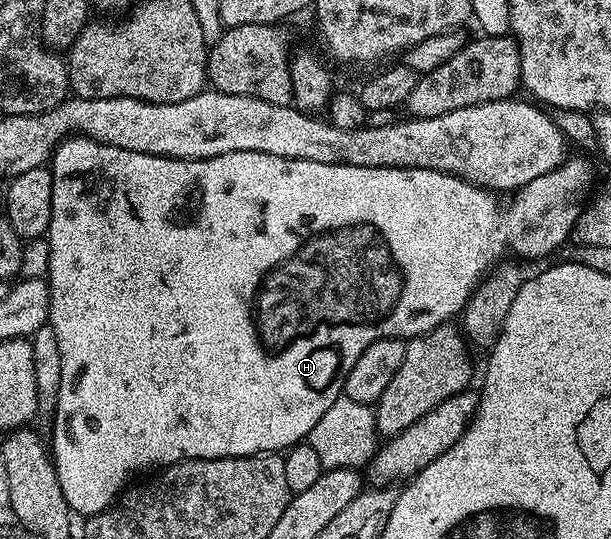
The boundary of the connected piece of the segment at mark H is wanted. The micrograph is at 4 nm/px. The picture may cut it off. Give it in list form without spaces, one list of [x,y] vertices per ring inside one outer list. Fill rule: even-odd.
[[[70,135],[70,136],[69,136],[69,138],[68,138],[68,139],[65,139],[65,140],[64,140],[64,141],[62,141],[62,143],[61,143],[61,144],[60,144],[60,145],[58,145],[58,146],[57,146],[57,147],[56,147],[56,148],[55,148],[55,149],[54,149],[54,150],[53,150],[53,158],[52,158],[52,160],[51,160],[51,170],[52,170],[52,172],[53,172],[53,188],[52,188],[52,189],[51,189],[51,221],[50,221],[50,222],[49,222],[49,230],[48,230],[48,232],[47,232],[47,238],[48,238],[48,241],[49,241],[49,273],[48,273],[48,276],[47,276],[47,282],[48,282],[48,285],[49,285],[49,322],[48,322],[48,326],[51,326],[51,327],[53,327],[53,328],[54,328],[54,329],[55,329],[55,338],[57,338],[57,340],[58,340],[58,341],[59,341],[59,357],[63,357],[63,377],[62,377],[62,378],[61,378],[61,380],[60,380],[60,381],[59,381],[59,393],[58,393],[58,394],[57,394],[57,410],[56,410],[56,411],[54,411],[54,412],[52,412],[52,415],[51,415],[51,419],[53,419],[53,443],[52,443],[52,439],[51,439],[51,454],[52,454],[52,457],[53,457],[53,464],[54,464],[54,465],[55,465],[55,469],[56,469],[56,470],[57,470],[57,476],[58,476],[58,477],[59,477],[59,485],[63,485],[63,497],[64,497],[64,498],[65,498],[65,500],[66,500],[66,501],[67,501],[67,505],[68,505],[68,506],[69,506],[69,509],[70,509],[70,512],[73,512],[73,513],[76,513],[76,514],[77,514],[77,511],[78,511],[78,513],[79,513],[79,514],[81,514],[81,517],[88,517],[88,516],[90,516],[90,515],[98,515],[98,514],[99,514],[99,513],[100,513],[100,512],[101,512],[101,511],[106,511],[106,509],[107,509],[107,508],[109,508],[109,507],[110,507],[110,506],[111,506],[111,505],[112,505],[112,504],[113,504],[113,502],[115,502],[115,500],[116,500],[116,498],[117,498],[117,496],[118,496],[118,495],[120,495],[120,494],[121,494],[121,492],[122,492],[122,491],[124,491],[124,490],[126,490],[126,487],[127,487],[127,484],[128,484],[128,483],[129,483],[129,482],[130,482],[130,480],[129,480],[129,481],[128,481],[128,479],[129,479],[129,478],[131,478],[131,477],[132,477],[132,475],[133,475],[133,474],[135,474],[135,473],[136,473],[136,471],[149,471],[149,472],[145,472],[145,473],[153,473],[153,472],[156,472],[156,471],[157,471],[157,470],[158,470],[158,469],[160,469],[160,468],[163,468],[163,467],[169,467],[169,466],[170,466],[170,465],[171,465],[171,464],[173,464],[173,463],[181,463],[181,462],[182,462],[182,461],[183,461],[183,460],[185,460],[185,459],[226,459],[226,458],[227,458],[227,457],[239,457],[239,456],[240,456],[240,455],[260,455],[260,454],[262,454],[262,453],[281,453],[281,452],[284,452],[284,451],[285,451],[285,450],[286,450],[286,449],[288,449],[288,448],[290,448],[290,447],[293,447],[293,446],[295,446],[295,444],[296,444],[296,443],[300,443],[300,442],[302,442],[302,441],[305,441],[305,440],[308,440],[308,438],[309,438],[309,434],[310,434],[310,433],[311,433],[311,429],[315,429],[315,421],[319,421],[319,417],[323,417],[323,413],[327,413],[327,409],[331,409],[331,405],[335,405],[335,401],[336,401],[336,400],[337,400],[337,399],[339,399],[339,398],[342,398],[342,395],[343,395],[343,392],[344,392],[344,390],[345,390],[345,382],[346,382],[346,381],[347,381],[347,377],[348,377],[348,376],[349,376],[349,374],[350,374],[350,373],[351,373],[351,369],[352,369],[352,368],[353,368],[353,366],[354,366],[354,365],[355,365],[355,361],[359,361],[359,357],[360,357],[360,356],[361,356],[361,354],[362,354],[362,353],[363,353],[363,349],[367,349],[367,345],[371,345],[371,344],[372,344],[372,343],[374,343],[374,342],[375,342],[375,341],[379,341],[379,340],[380,340],[380,339],[404,339],[404,340],[406,340],[406,341],[408,341],[408,340],[410,340],[410,339],[413,339],[413,338],[415,338],[415,337],[416,337],[416,335],[426,335],[426,334],[427,334],[427,332],[428,332],[428,331],[430,331],[430,330],[431,330],[431,329],[435,329],[435,328],[436,328],[436,327],[440,327],[440,326],[441,326],[441,324],[442,324],[442,323],[447,323],[447,322],[450,322],[450,320],[452,320],[452,319],[453,319],[453,318],[454,318],[454,317],[457,317],[457,316],[460,316],[460,315],[461,315],[461,314],[462,314],[462,312],[464,312],[464,310],[465,310],[465,306],[466,306],[466,305],[467,305],[467,301],[468,301],[468,300],[469,300],[469,298],[471,298],[471,296],[473,296],[473,290],[474,290],[474,289],[476,289],[476,287],[477,287],[477,285],[478,285],[478,283],[480,283],[480,282],[481,282],[481,280],[482,280],[482,278],[483,278],[483,276],[484,276],[484,275],[485,275],[485,274],[486,274],[486,272],[488,272],[488,271],[489,271],[489,270],[490,270],[490,268],[492,268],[492,267],[493,267],[493,266],[494,266],[494,264],[496,264],[496,263],[497,263],[497,262],[498,262],[498,260],[500,260],[500,259],[501,259],[501,258],[502,258],[502,256],[504,256],[504,255],[501,255],[501,254],[503,254],[503,253],[504,253],[504,251],[505,251],[505,250],[507,250],[507,249],[508,249],[508,247],[510,247],[510,249],[511,249],[511,250],[513,250],[513,251],[514,251],[514,253],[515,253],[515,254],[517,254],[517,255],[522,255],[522,257],[523,257],[523,258],[525,258],[525,259],[541,259],[541,258],[543,258],[543,257],[544,257],[544,255],[549,255],[549,254],[551,254],[551,253],[552,253],[552,251],[553,251],[553,254],[554,254],[554,253],[557,253],[557,252],[560,252],[560,250],[561,250],[561,248],[562,248],[562,247],[564,247],[564,246],[566,246],[566,244],[568,244],[568,243],[569,243],[569,242],[570,242],[570,239],[571,239],[571,236],[572,236],[572,234],[573,234],[573,227],[574,227],[574,226],[575,226],[575,225],[576,225],[576,224],[577,224],[577,218],[578,218],[578,217],[580,217],[580,215],[581,215],[581,212],[582,212],[582,211],[584,211],[584,210],[585,210],[585,208],[586,208],[586,206],[587,206],[587,196],[588,196],[588,195],[589,195],[589,194],[590,194],[590,191],[589,191],[589,182],[591,182],[591,181],[592,181],[592,179],[593,179],[593,171],[592,171],[592,169],[591,169],[591,168],[589,168],[589,163],[588,163],[588,161],[587,161],[587,160],[585,160],[585,159],[573,159],[573,157],[569,157],[569,158],[566,158],[566,160],[565,160],[565,162],[563,162],[563,163],[561,163],[561,164],[560,164],[560,165],[559,165],[559,166],[557,166],[557,168],[555,168],[555,170],[554,170],[554,171],[551,171],[551,172],[549,172],[549,173],[547,173],[547,174],[546,174],[546,175],[540,175],[540,176],[539,176],[539,177],[535,177],[535,181],[531,181],[531,182],[530,182],[530,183],[528,183],[528,184],[527,184],[527,185],[523,185],[523,186],[522,186],[522,187],[520,187],[520,189],[519,189],[519,190],[518,190],[518,191],[517,191],[517,192],[516,192],[516,194],[514,194],[514,195],[513,195],[513,196],[512,196],[512,198],[510,198],[510,199],[513,199],[513,198],[514,198],[514,199],[513,199],[513,200],[511,200],[511,201],[510,201],[510,203],[509,203],[509,204],[507,204],[507,205],[506,205],[506,207],[504,207],[504,205],[503,205],[503,204],[501,204],[501,203],[500,203],[500,201],[499,201],[499,200],[497,200],[497,199],[500,199],[500,198],[498,198],[498,196],[497,196],[497,195],[496,195],[496,194],[494,194],[494,192],[492,192],[492,191],[490,191],[490,190],[488,190],[488,189],[486,189],[486,188],[484,188],[484,187],[477,187],[477,186],[475,186],[475,184],[473,184],[473,183],[468,183],[468,181],[466,181],[466,179],[460,179],[460,178],[459,178],[459,176],[457,176],[457,175],[449,175],[449,174],[447,174],[447,173],[446,173],[446,171],[436,171],[436,170],[435,170],[435,169],[421,169],[421,168],[419,168],[419,167],[356,167],[356,166],[355,166],[355,165],[323,165],[323,164],[322,164],[322,163],[320,163],[320,162],[319,162],[319,161],[299,161],[299,160],[298,160],[298,159],[288,159],[288,158],[287,158],[287,157],[275,157],[275,156],[274,156],[274,155],[272,155],[272,154],[271,154],[271,153],[255,153],[255,152],[254,152],[254,151],[244,151],[244,152],[243,152],[243,153],[223,153],[223,154],[222,154],[222,155],[220,155],[220,156],[219,156],[219,157],[207,157],[207,158],[206,158],[206,159],[171,159],[171,158],[169,158],[169,156],[167,156],[167,155],[148,155],[148,154],[147,154],[147,153],[139,153],[139,152],[138,152],[138,151],[132,151],[132,150],[131,150],[131,149],[119,149],[119,148],[118,148],[118,147],[116,147],[116,146],[115,146],[115,145],[107,145],[107,144],[106,144],[106,143],[100,143],[100,142],[99,142],[99,141],[95,141],[95,140],[94,140],[94,139],[89,139],[89,138],[88,138],[88,137],[86,137],[86,136],[85,136],[85,135]]]

